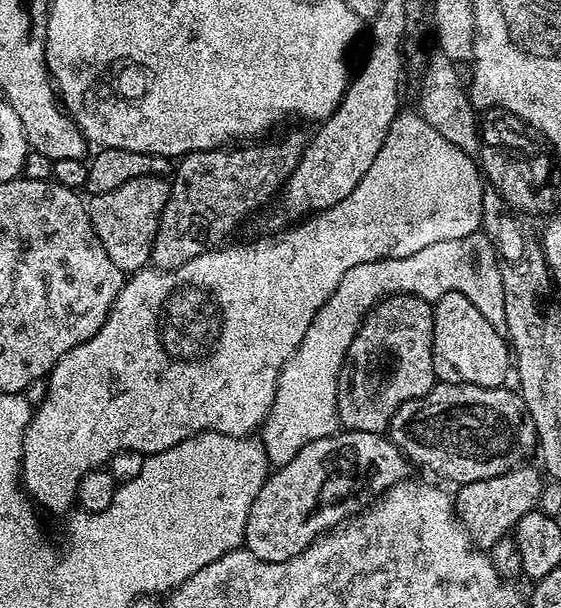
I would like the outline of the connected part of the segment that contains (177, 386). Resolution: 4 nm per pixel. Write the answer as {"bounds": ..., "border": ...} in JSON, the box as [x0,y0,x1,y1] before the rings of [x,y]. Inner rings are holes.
{"bounds":[21,110,485,512],"border":[[[400,110],[398,122],[397,131],[403,134],[399,139],[399,147],[404,151],[404,155],[393,156],[391,163],[387,164],[385,164],[383,155],[376,157],[371,166],[371,187],[367,187],[366,182],[359,183],[357,189],[353,189],[353,193],[349,193],[349,197],[345,197],[345,201],[337,201],[337,205],[286,228],[291,233],[291,247],[287,247],[287,251],[291,251],[291,267],[295,267],[295,263],[299,263],[299,267],[303,267],[303,271],[283,271],[283,259],[279,259],[279,251],[283,251],[283,238],[276,234],[271,239],[259,239],[256,243],[235,243],[232,247],[220,246],[218,249],[212,249],[193,257],[193,261],[172,271],[158,269],[137,271],[124,282],[117,301],[113,301],[111,311],[107,314],[105,325],[101,325],[101,329],[97,329],[97,333],[93,337],[89,337],[89,341],[69,349],[69,353],[65,353],[65,357],[61,357],[55,362],[49,372],[49,378],[46,380],[46,383],[48,382],[47,396],[37,403],[29,425],[25,429],[21,486],[40,508],[43,506],[47,511],[68,510],[67,512],[70,512],[72,510],[71,502],[74,501],[75,494],[78,493],[79,486],[83,483],[83,478],[90,471],[97,470],[102,463],[109,462],[118,451],[140,451],[140,456],[146,457],[169,449],[189,437],[201,434],[202,431],[216,431],[226,435],[244,437],[258,432],[271,411],[273,397],[277,393],[277,381],[283,372],[283,366],[288,363],[291,354],[301,345],[301,341],[305,337],[305,329],[309,329],[310,323],[283,323],[283,315],[287,315],[287,319],[291,319],[291,315],[295,315],[295,311],[291,311],[291,303],[315,303],[315,299],[319,299],[320,305],[325,305],[325,301],[329,301],[329,297],[333,293],[331,287],[337,289],[337,285],[341,285],[341,277],[345,277],[345,273],[349,269],[353,269],[353,265],[365,265],[369,261],[377,261],[378,259],[409,257],[409,253],[416,248],[446,240],[461,239],[482,228],[482,193],[485,183],[483,177],[481,181],[477,167],[473,163],[475,161],[470,156],[466,156],[457,145],[447,143],[445,138],[436,135],[433,125],[429,125],[429,122],[425,121],[425,117],[418,110]],[[438,150],[447,150],[447,155],[435,159],[439,155]],[[307,243],[311,243],[311,259],[307,259]],[[299,275],[303,275],[303,291],[299,291]]]}

